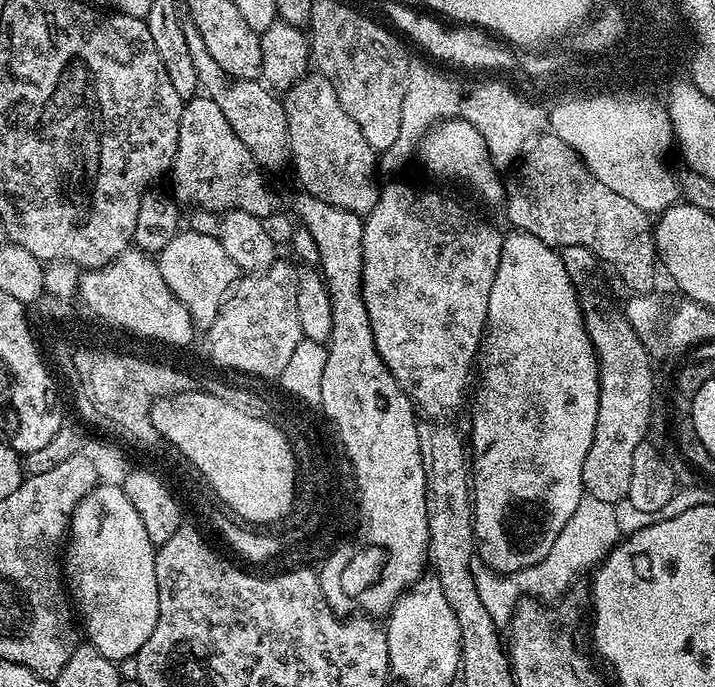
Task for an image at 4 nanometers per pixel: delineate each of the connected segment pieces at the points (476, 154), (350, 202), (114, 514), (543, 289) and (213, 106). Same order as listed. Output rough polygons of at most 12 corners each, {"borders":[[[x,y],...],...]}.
{"borders":[[[441,120],[418,160],[436,176],[465,176],[490,203],[506,188],[478,129]],[[325,76],[283,97],[307,195],[367,214],[378,153]],[[123,487],[70,521],[62,572],[87,643],[154,634],[156,548]],[[501,242],[478,353],[479,559],[546,558],[600,369],[559,251]],[[208,95],[185,103],[171,195],[263,217],[265,173]]]}

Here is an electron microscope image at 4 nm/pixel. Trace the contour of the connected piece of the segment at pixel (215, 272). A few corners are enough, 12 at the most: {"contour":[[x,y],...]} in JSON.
{"contour":[[180,230],[158,255],[166,286],[207,330],[238,269],[222,242]]}

